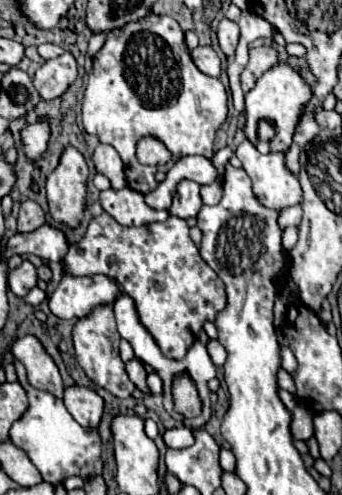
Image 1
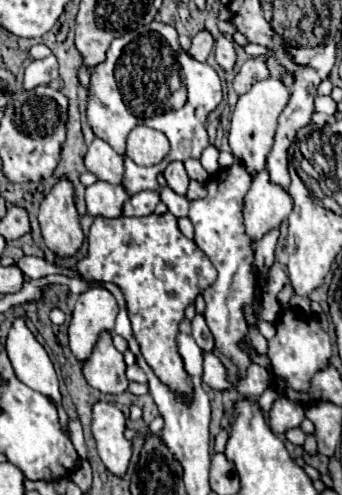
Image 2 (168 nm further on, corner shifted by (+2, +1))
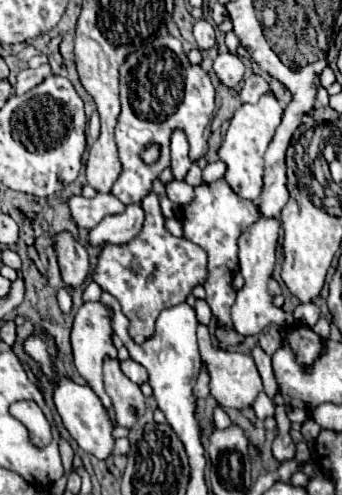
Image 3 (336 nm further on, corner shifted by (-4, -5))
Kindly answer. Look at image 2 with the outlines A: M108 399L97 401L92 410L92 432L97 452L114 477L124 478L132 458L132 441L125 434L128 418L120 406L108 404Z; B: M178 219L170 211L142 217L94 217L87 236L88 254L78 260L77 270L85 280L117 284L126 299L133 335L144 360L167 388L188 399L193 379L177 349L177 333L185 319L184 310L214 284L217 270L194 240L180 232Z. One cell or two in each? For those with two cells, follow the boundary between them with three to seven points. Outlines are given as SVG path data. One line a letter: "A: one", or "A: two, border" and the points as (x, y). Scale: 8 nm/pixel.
A: one
B: one

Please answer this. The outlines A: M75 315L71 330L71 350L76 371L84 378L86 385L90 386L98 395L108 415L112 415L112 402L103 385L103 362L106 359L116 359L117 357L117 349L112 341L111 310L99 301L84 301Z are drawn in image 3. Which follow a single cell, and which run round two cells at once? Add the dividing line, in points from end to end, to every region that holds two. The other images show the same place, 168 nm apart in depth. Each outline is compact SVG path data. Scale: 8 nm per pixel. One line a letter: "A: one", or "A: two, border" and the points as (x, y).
A: one

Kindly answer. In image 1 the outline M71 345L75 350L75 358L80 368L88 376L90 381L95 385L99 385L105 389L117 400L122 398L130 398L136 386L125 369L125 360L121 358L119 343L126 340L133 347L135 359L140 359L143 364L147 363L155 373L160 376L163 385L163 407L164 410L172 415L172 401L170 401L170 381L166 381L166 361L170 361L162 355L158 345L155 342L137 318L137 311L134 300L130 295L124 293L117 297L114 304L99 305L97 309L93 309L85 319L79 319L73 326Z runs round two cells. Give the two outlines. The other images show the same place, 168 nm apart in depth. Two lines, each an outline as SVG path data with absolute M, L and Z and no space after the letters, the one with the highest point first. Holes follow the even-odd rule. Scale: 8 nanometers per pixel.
M124 293L117 297L113 304L115 324L121 340L126 340L133 347L135 359L147 363L160 376L163 385L163 407L172 415L172 401L170 401L170 381L166 381L166 361L155 342L137 318L134 300Z
M113 304L99 305L89 313L88 317L79 319L73 326L72 334L71 340L74 342L71 341L71 345L75 350L75 358L88 379L115 396L117 400L130 398L136 386L128 378L125 369L126 361L121 358L119 348L121 337L115 324Z

